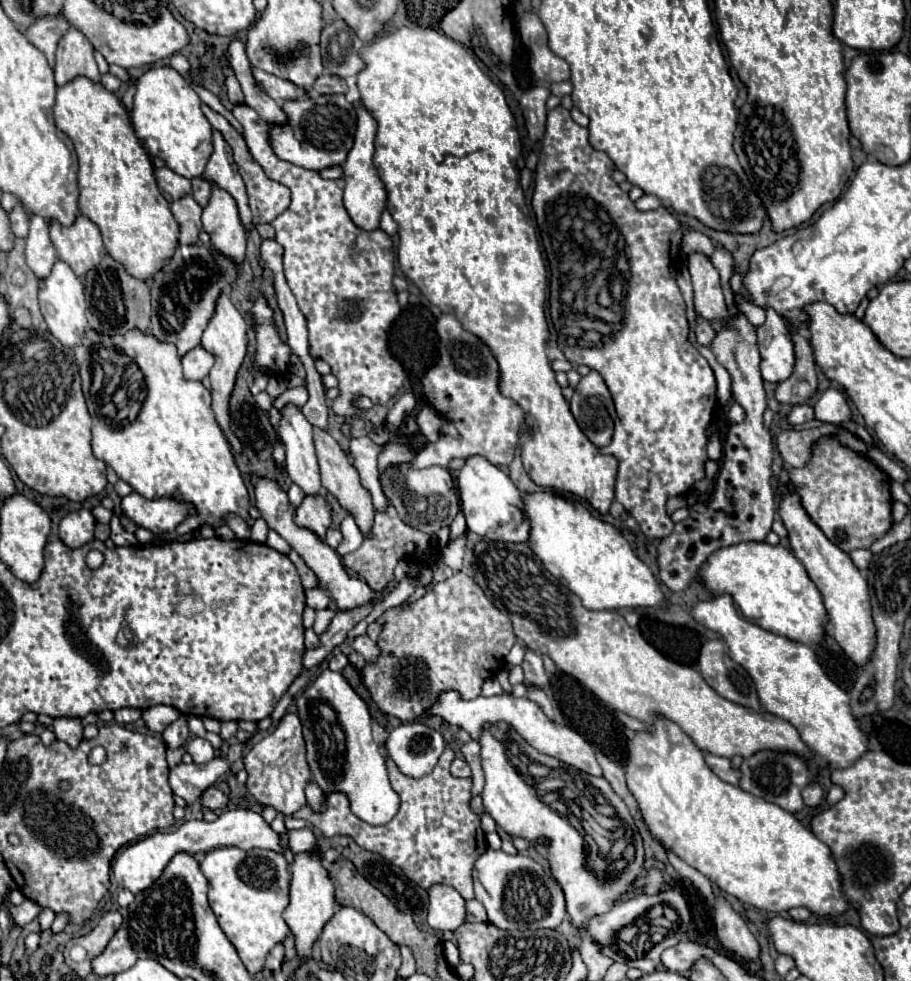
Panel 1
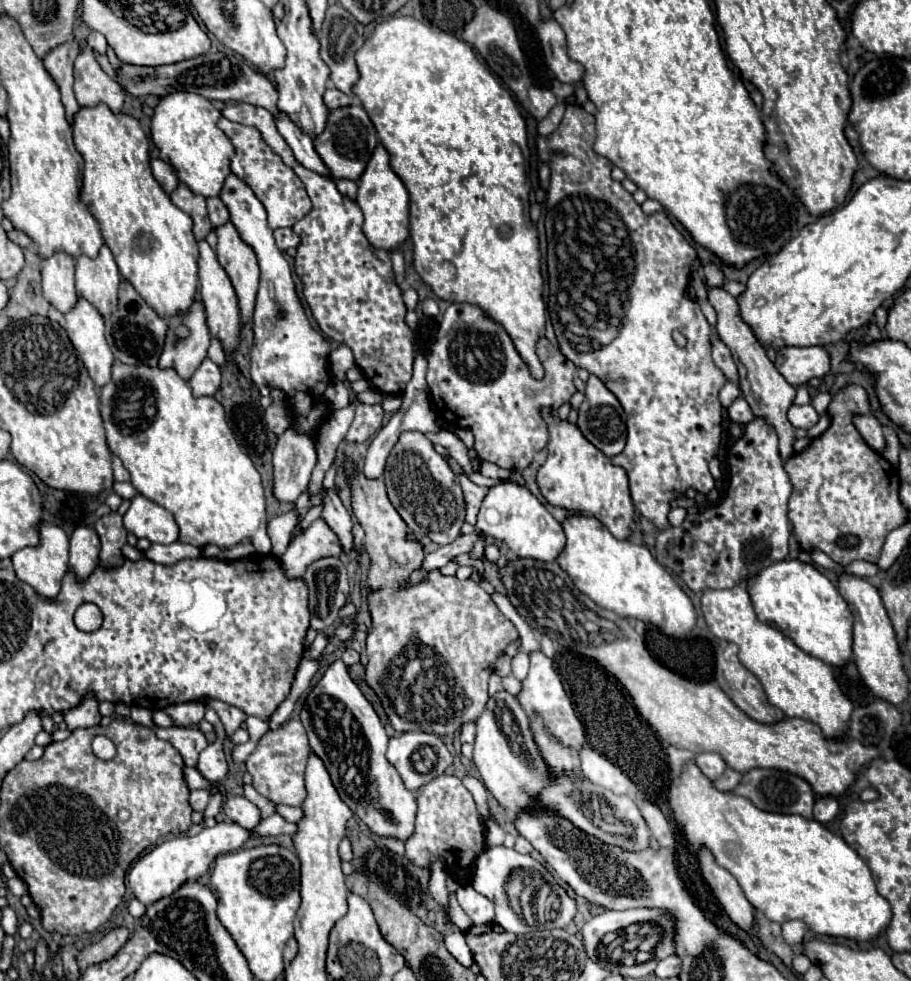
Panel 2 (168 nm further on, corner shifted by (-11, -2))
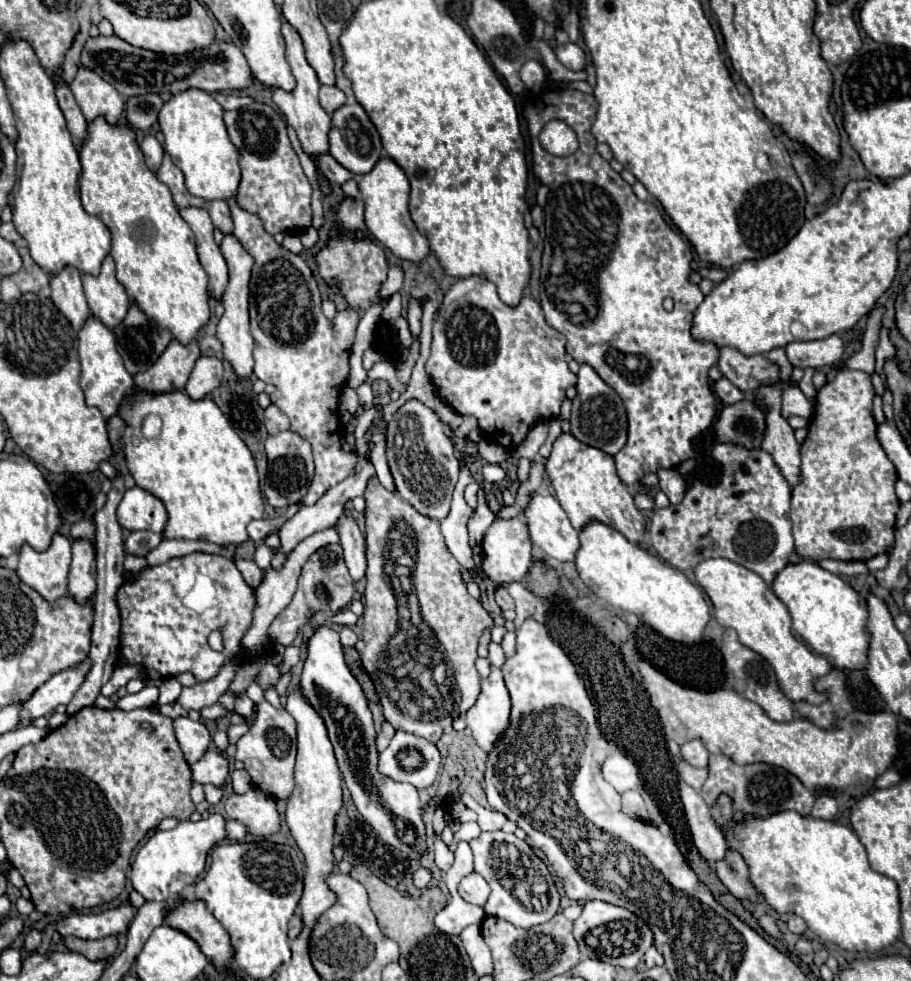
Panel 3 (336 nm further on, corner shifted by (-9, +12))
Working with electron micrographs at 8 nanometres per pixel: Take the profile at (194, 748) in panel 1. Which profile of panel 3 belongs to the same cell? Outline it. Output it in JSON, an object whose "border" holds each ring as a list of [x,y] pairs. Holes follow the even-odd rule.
{"border":[[[206,751],[204,757],[192,765],[192,777],[200,785],[224,787],[228,779],[228,759],[220,751]]]}

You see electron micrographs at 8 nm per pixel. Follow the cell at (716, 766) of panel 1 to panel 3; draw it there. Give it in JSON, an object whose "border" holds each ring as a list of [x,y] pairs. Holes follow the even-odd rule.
{"border":[[[690,741],[680,747],[678,759],[690,763],[692,767],[706,767],[708,765],[708,751],[700,741]]]}

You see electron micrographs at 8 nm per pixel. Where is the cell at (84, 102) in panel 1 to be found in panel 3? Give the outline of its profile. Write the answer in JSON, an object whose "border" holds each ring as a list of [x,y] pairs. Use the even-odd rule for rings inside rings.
{"border":[[[102,117],[94,119],[80,163],[82,205],[112,233],[116,279],[160,329],[168,329],[182,345],[192,343],[210,319],[208,275],[198,261],[192,229],[180,217],[170,189],[146,167],[134,131],[126,125],[108,125]]]}

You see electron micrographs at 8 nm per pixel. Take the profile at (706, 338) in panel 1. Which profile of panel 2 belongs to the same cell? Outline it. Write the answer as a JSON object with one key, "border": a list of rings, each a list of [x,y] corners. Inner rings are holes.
{"border":[[[716,339],[712,343],[712,361],[724,371],[724,375],[728,377],[728,381],[732,381],[732,383],[738,385],[738,371],[736,371],[736,365],[732,361],[730,349],[720,339]]]}

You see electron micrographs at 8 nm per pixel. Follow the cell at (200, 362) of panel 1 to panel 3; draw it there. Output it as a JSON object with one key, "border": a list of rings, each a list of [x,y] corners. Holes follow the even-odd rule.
{"border":[[[200,357],[186,383],[186,393],[194,401],[208,397],[222,381],[222,361],[216,357]]]}

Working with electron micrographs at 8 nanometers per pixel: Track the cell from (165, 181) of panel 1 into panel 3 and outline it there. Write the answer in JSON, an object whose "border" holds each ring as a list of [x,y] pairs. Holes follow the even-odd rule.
{"border":[[[146,135],[140,143],[140,151],[144,153],[144,159],[146,159],[146,165],[152,173],[156,173],[160,169],[160,163],[162,163],[162,155],[164,155],[164,149],[162,145],[156,141],[154,135]]]}

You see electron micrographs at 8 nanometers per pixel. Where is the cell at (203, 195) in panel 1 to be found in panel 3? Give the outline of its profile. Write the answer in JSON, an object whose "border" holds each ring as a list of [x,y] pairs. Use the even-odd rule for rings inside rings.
{"border":[[[212,201],[208,205],[208,211],[210,211],[214,227],[220,229],[224,235],[230,235],[232,229],[234,229],[234,223],[232,223],[232,215],[230,215],[228,203],[226,201]]]}

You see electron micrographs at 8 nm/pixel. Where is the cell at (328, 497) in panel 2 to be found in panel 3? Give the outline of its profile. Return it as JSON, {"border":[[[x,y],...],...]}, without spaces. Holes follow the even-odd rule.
{"border":[[[342,515],[336,523],[336,531],[340,535],[340,545],[344,549],[344,561],[354,581],[360,581],[366,575],[366,543],[360,533],[356,521],[350,515]]]}

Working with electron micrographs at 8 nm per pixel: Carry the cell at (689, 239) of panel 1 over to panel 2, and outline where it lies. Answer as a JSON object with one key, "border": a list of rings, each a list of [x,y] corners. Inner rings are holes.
{"border":[[[708,261],[704,265],[704,275],[706,275],[706,285],[710,285],[710,287],[716,287],[716,285],[722,285],[724,283],[722,269],[716,263],[712,263],[712,261]]]}

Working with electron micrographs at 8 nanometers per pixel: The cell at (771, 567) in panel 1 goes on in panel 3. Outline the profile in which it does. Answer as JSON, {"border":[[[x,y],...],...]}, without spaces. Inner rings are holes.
{"border":[[[800,561],[796,565],[786,565],[778,573],[776,581],[772,583],[772,591],[788,607],[794,635],[812,651],[826,657],[832,667],[844,671],[866,669],[870,645],[870,633],[866,629],[868,605],[848,583],[814,561]]]}

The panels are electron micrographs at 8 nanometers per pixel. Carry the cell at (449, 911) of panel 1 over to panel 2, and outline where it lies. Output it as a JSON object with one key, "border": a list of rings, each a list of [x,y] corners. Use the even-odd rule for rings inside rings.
{"border":[[[438,860],[432,866],[432,871],[430,873],[430,881],[428,884],[428,889],[431,892],[434,900],[442,909],[448,909],[448,892],[446,879],[444,876],[447,876],[445,865],[442,861]]]}

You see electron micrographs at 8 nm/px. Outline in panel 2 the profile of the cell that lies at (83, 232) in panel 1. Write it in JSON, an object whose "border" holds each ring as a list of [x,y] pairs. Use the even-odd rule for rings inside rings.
{"border":[[[106,243],[100,247],[98,257],[90,259],[80,255],[76,259],[76,291],[86,297],[102,315],[108,315],[116,309],[118,283],[120,271]]]}

